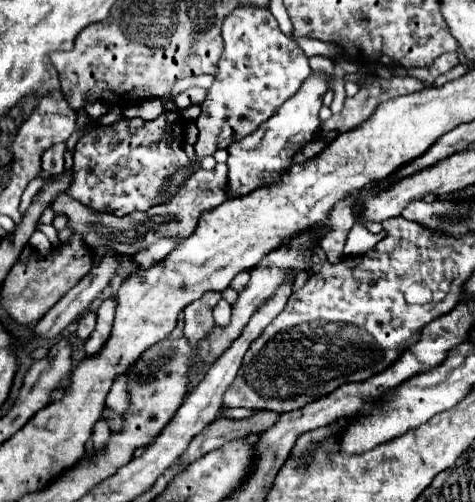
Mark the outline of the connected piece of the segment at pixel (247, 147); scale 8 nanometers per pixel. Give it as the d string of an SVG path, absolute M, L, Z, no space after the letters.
M311 74L299 92L273 114L273 118L265 120L253 134L245 136L241 142L233 142L229 148L227 160L227 198L245 196L261 186L273 184L279 176L283 176L291 166L293 158L303 150L307 142L315 140L315 134L321 130L319 110L323 106L323 94L327 92L327 78L321 74Z

